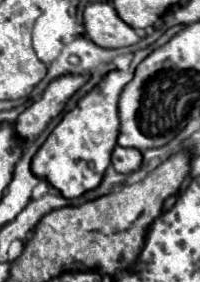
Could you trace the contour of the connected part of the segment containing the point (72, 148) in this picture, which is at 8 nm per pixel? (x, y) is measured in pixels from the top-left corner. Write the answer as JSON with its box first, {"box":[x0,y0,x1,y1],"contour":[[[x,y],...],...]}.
{"box":[31,25,184,199],"contour":[[[177,25],[168,29],[154,44],[134,53],[131,67],[127,71],[119,71],[119,69],[109,71],[85,97],[81,97],[77,107],[73,107],[69,113],[63,115],[61,123],[51,131],[43,147],[33,157],[31,163],[33,173],[37,177],[45,177],[67,199],[79,197],[85,191],[95,189],[101,183],[103,173],[111,163],[113,147],[117,145],[117,133],[119,133],[117,101],[123,87],[133,79],[135,68],[150,52],[164,45],[183,28],[184,26]]]}

